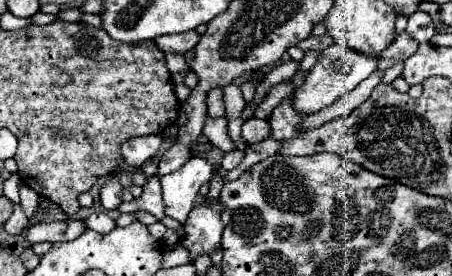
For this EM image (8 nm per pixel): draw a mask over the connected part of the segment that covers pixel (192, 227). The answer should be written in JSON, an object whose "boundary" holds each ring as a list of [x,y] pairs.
{"boundary":[[[216,201],[212,207],[202,203],[190,211],[182,245],[188,247],[192,259],[196,259],[200,253],[212,253],[220,245],[220,235],[224,229],[220,221],[220,211],[220,201]]]}

